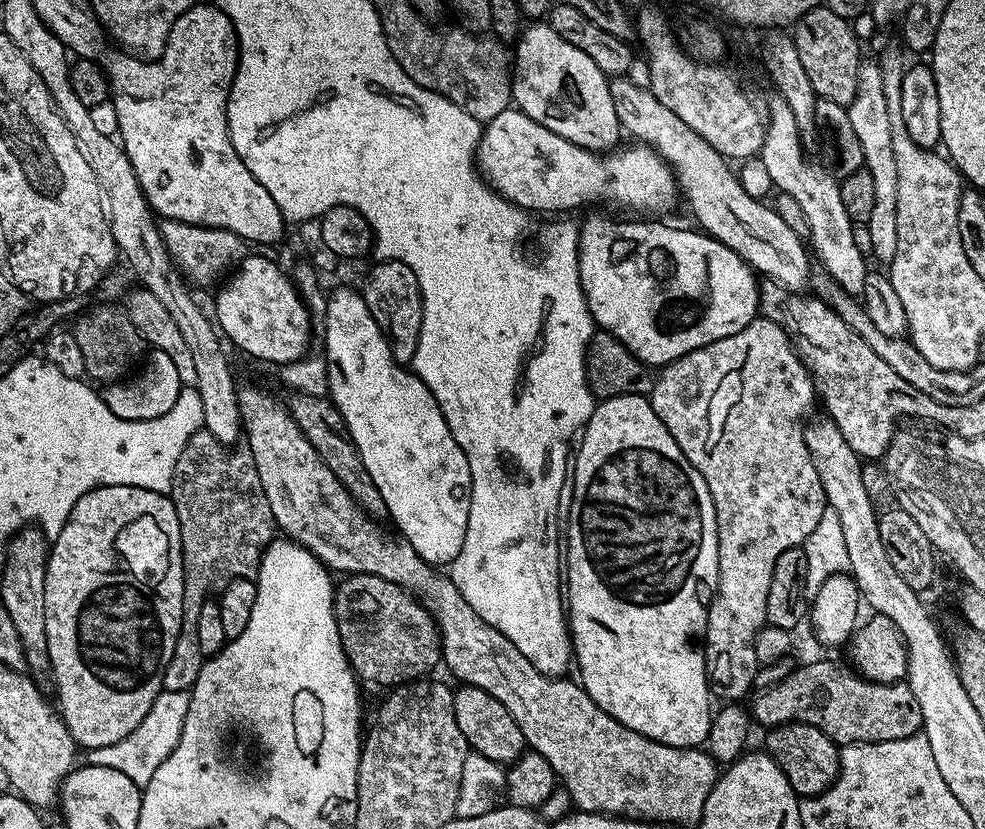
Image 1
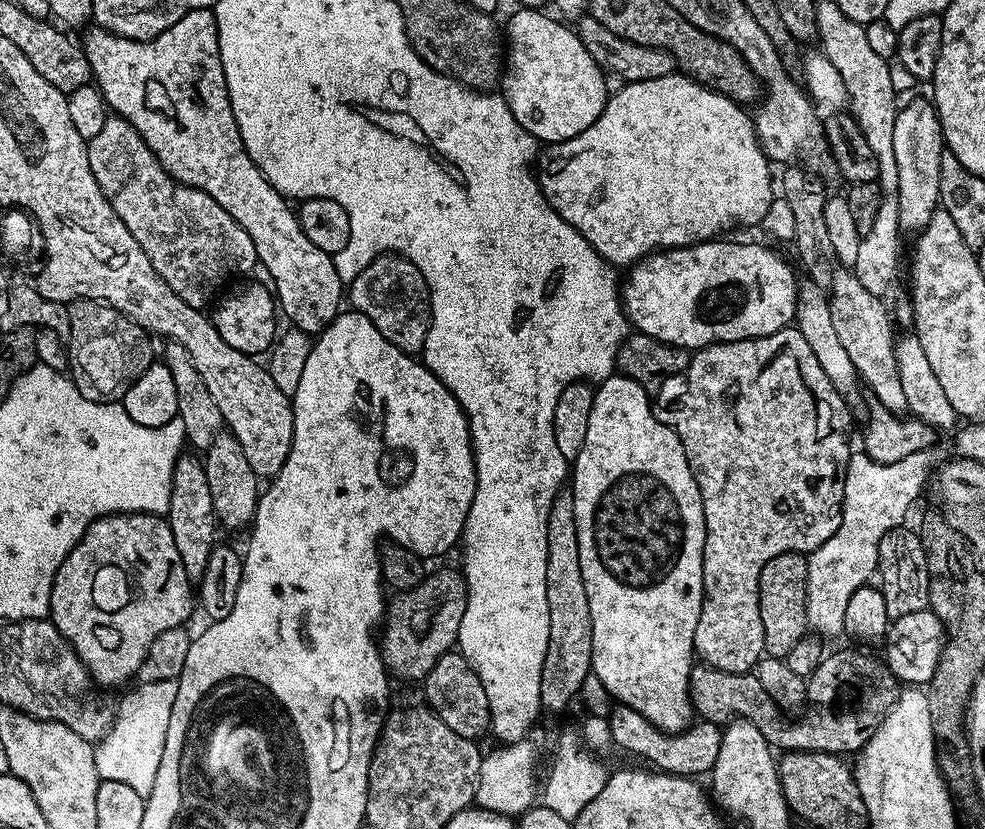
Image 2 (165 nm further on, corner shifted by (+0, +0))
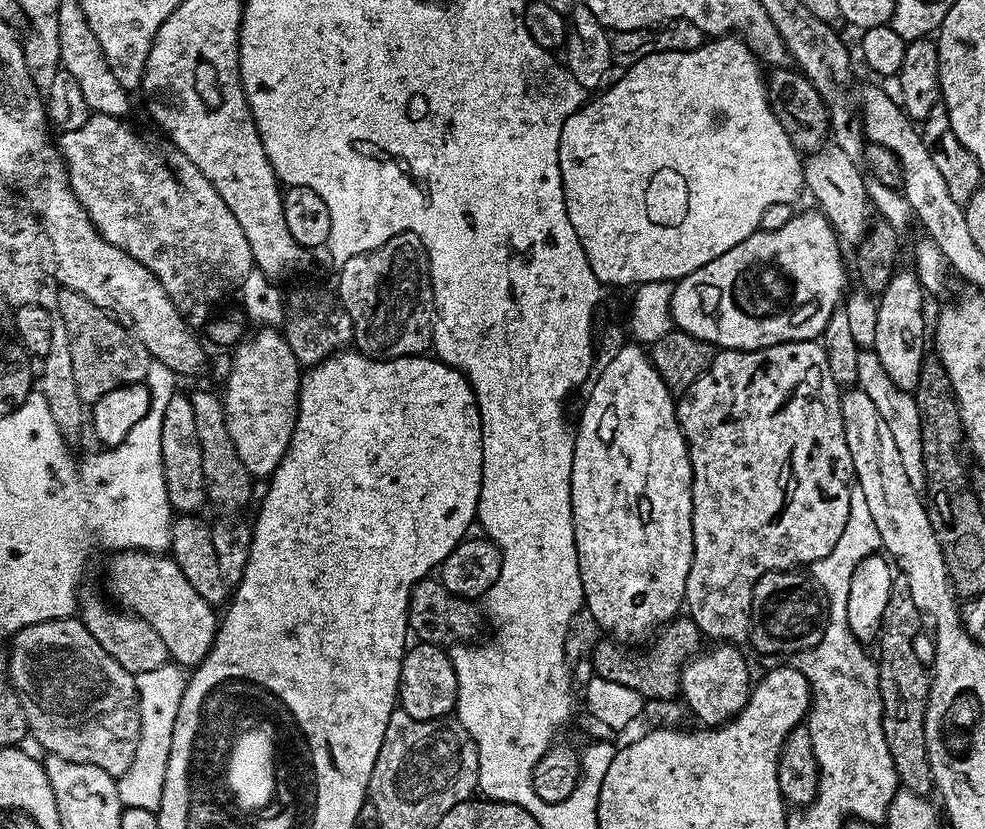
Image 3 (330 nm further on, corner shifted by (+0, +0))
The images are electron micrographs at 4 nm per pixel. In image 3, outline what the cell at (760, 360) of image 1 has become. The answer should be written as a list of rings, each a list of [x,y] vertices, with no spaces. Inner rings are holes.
[[[795,340],[794,342],[786,342],[785,344],[775,344],[769,348],[759,348],[753,352],[737,352],[735,350],[717,351],[713,355],[712,364],[706,370],[706,374],[702,374],[702,378],[698,378],[698,382],[691,384],[679,397],[676,405],[676,421],[680,423],[680,428],[684,431],[684,441],[688,444],[688,457],[692,463],[692,537],[694,538],[690,574],[686,578],[684,608],[686,609],[687,616],[699,626],[701,633],[707,639],[708,636],[712,639],[709,641],[735,644],[737,646],[743,645],[743,640],[747,641],[752,631],[752,591],[758,582],[758,578],[762,578],[762,574],[766,574],[767,572],[792,570],[797,566],[810,566],[818,558],[826,558],[826,554],[830,554],[830,550],[834,550],[834,545],[838,543],[838,538],[842,538],[842,530],[846,530],[846,518],[850,518],[850,494],[854,487],[854,473],[852,471],[852,459],[850,458],[850,446],[846,446],[846,430],[842,422],[842,410],[840,409],[841,391],[841,385],[834,382],[834,374],[830,374],[830,362],[826,362],[823,343],[816,340]]]

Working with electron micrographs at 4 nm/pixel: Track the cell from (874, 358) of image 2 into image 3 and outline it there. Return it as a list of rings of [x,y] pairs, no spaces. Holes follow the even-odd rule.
[[[861,350],[858,354],[858,378],[856,379],[859,391],[870,394],[870,399],[874,401],[874,406],[878,406],[878,414],[882,414],[886,426],[890,430],[891,436],[894,438],[896,449],[902,461],[902,467],[906,470],[906,478],[910,478],[910,486],[914,486],[914,490],[918,493],[925,491],[924,482],[924,463],[922,462],[922,422],[924,417],[920,414],[920,405],[916,403],[913,393],[902,390],[898,386],[894,386],[894,382],[890,380],[890,374],[886,374],[882,370],[882,362],[878,360],[878,354],[871,350]]]

